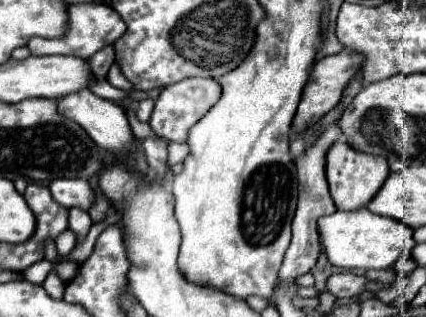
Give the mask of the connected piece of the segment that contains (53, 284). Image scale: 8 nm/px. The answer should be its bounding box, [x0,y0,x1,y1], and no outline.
[43,273,64,299]

